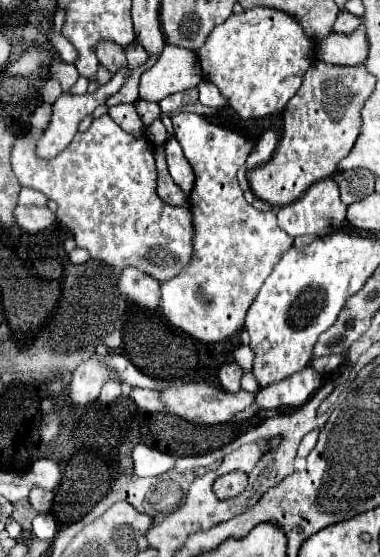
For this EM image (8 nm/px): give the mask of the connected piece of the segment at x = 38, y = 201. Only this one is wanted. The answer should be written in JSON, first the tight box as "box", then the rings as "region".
{"box":[19,187,47,207],"region":[[[23,187],[21,191],[19,191],[19,205],[33,205],[33,207],[43,207],[43,205],[47,205],[47,197],[45,195],[41,195],[41,191],[35,191],[35,189],[27,189],[27,187]]]}

